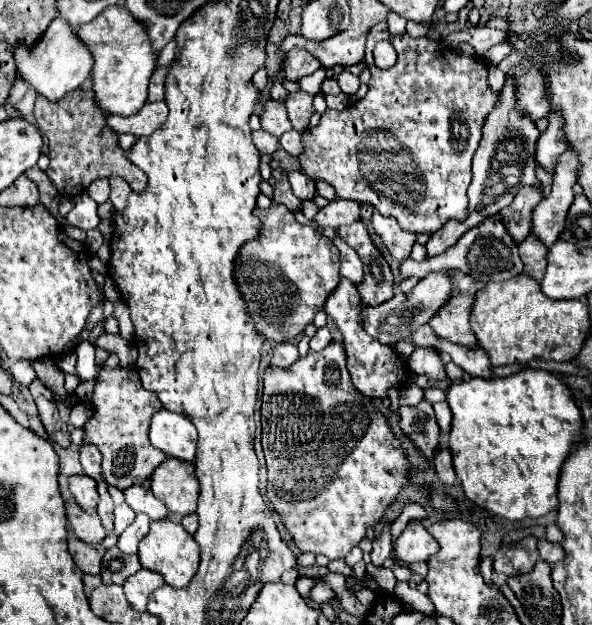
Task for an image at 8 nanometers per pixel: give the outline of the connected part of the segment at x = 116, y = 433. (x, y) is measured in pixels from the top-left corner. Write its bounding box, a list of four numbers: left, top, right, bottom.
[82,366,166,490]

